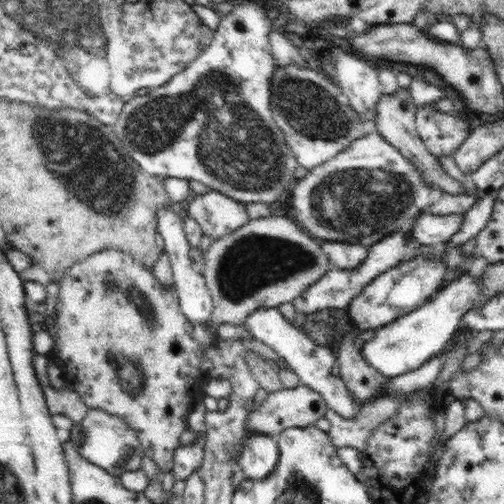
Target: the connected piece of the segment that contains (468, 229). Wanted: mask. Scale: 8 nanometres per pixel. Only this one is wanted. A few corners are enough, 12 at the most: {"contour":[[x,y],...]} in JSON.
{"contour":[[484,193],[465,212],[460,230],[448,240],[462,246],[486,226],[495,195]]}

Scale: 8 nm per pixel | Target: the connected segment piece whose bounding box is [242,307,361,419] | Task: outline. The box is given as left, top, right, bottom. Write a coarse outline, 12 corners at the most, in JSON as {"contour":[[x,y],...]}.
{"contour":[[279,307],[242,324],[318,392],[340,417],[361,410],[328,347],[292,325]]}

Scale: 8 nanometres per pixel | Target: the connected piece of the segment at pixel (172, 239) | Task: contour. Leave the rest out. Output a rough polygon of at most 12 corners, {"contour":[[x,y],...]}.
{"contour":[[160,207],[164,239],[180,308],[190,321],[211,320],[214,303],[188,255],[183,219]]}

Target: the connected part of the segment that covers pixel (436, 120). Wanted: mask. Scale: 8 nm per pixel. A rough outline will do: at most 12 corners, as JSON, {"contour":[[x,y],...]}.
{"contour":[[417,107],[418,137],[435,156],[452,155],[476,123]]}

